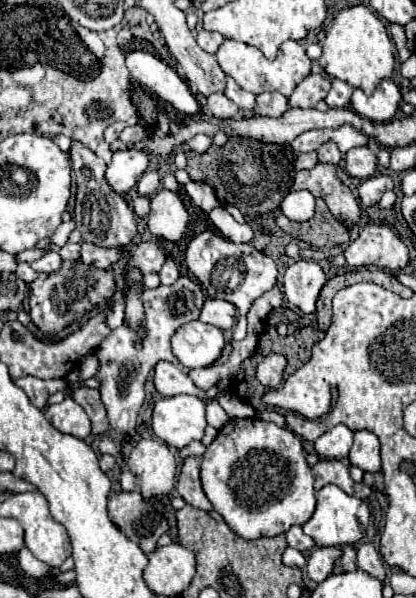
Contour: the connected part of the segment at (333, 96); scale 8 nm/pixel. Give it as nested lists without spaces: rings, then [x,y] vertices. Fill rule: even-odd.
[[[331,79],[331,89],[329,89],[325,101],[329,107],[347,107],[351,93],[353,93],[353,87],[349,83],[345,83],[341,79]]]

